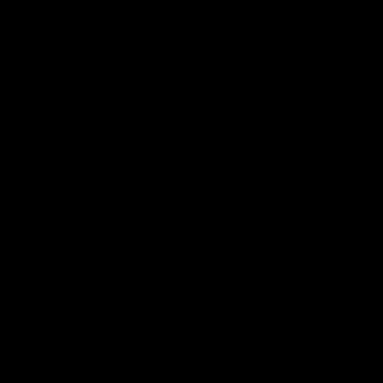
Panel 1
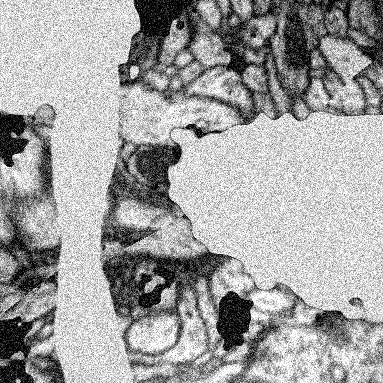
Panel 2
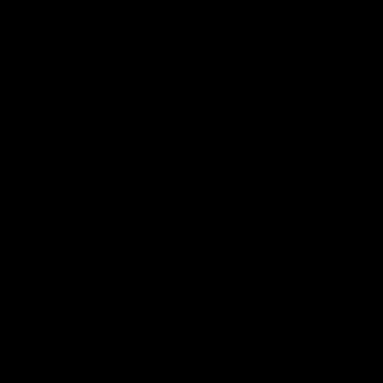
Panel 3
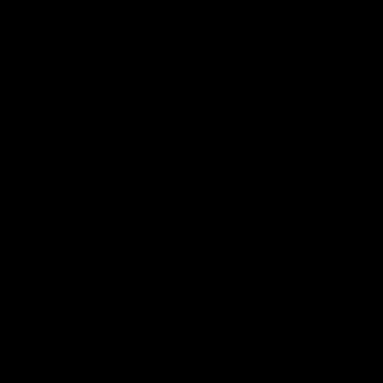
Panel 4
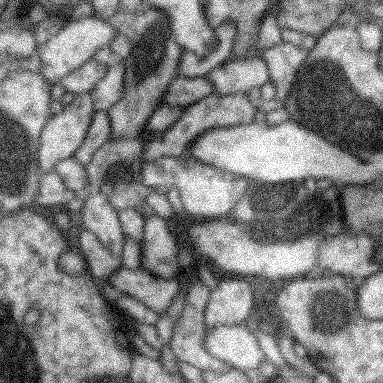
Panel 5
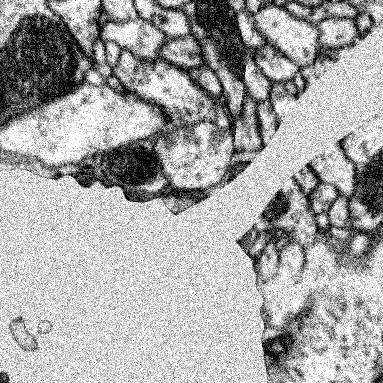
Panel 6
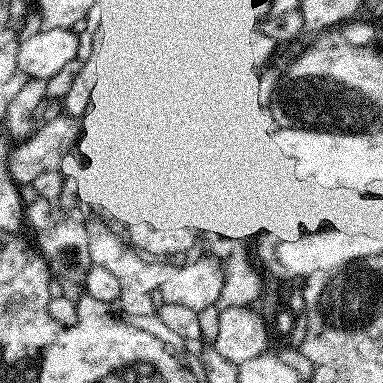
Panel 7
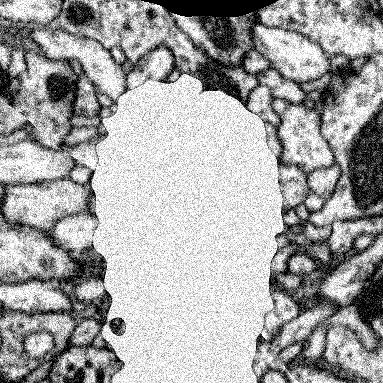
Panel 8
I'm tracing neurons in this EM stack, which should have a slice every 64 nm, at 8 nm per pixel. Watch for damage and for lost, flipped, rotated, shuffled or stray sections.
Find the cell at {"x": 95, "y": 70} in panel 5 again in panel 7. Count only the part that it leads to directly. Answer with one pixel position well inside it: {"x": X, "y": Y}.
{"x": 59, "y": 85}

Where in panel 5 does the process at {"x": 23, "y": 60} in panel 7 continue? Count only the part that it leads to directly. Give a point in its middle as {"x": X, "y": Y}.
{"x": 77, "y": 43}

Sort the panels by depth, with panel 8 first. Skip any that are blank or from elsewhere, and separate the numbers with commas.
8, 2, 5, 6, 7

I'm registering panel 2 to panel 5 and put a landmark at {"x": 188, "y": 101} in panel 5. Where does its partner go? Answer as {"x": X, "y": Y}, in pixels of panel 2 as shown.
{"x": 254, "y": 87}

